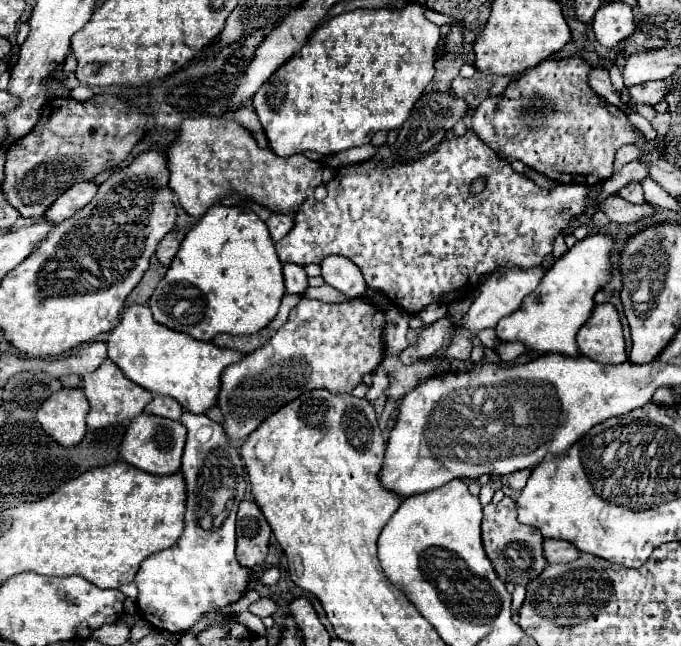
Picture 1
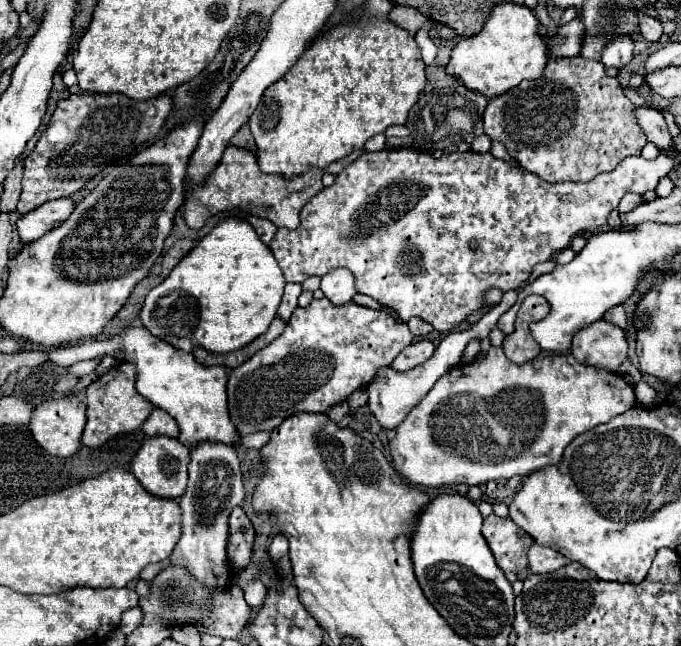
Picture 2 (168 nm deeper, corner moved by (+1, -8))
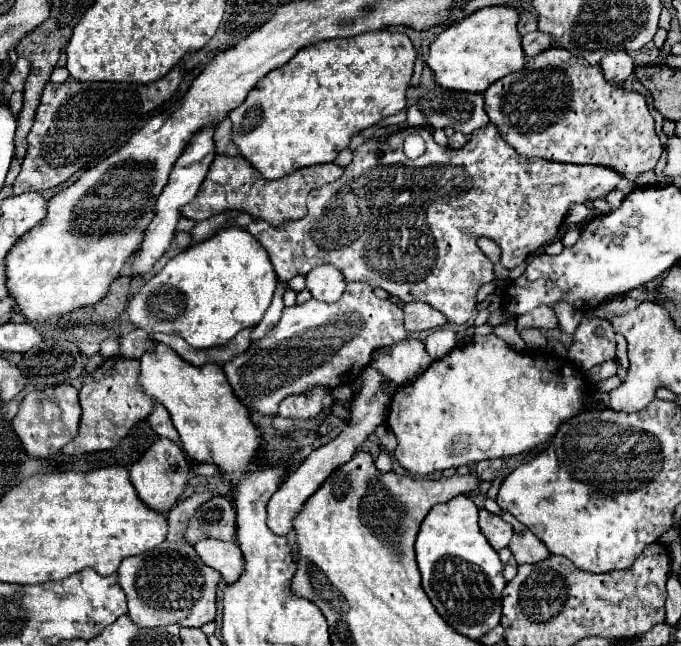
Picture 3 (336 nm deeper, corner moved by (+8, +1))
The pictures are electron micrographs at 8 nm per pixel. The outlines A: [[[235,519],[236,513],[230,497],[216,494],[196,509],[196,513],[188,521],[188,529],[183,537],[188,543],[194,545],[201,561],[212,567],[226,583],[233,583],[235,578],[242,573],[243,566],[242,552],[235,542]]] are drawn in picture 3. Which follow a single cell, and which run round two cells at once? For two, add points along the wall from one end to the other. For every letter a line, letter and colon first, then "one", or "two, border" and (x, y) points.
A: two, border (234, 540), (225, 541), (208, 537), (198, 540), (193, 544)

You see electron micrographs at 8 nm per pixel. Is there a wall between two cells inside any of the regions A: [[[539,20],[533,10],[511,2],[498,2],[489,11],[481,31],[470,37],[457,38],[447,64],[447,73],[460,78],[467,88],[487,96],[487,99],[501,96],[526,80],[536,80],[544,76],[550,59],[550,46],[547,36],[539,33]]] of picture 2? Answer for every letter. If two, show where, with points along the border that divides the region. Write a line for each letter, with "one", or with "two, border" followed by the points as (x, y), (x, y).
A: one

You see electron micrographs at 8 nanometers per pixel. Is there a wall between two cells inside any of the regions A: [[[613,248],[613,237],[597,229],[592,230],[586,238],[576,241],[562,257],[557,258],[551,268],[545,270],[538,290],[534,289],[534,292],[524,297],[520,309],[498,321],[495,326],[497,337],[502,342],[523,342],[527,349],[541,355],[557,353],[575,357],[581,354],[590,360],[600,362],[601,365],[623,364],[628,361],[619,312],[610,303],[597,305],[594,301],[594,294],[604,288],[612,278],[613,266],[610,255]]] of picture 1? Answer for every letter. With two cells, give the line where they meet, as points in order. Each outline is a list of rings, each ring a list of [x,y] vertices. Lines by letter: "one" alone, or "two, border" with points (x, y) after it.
A: two, border (596, 304), (590, 315), (575, 333), (575, 344), (580, 353)

